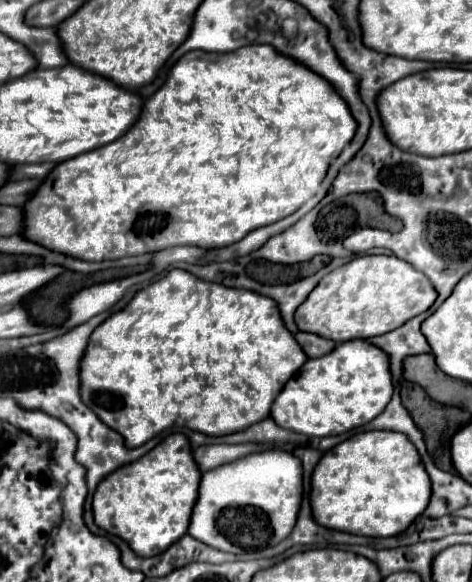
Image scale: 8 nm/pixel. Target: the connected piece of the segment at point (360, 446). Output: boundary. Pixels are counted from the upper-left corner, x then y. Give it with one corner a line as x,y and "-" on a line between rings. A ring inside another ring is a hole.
395,431
355,433
343,443
325,451
319,463
315,465
309,493
311,513
313,519
327,529
337,529
365,537
393,537
405,531
415,521
415,517
423,513
423,507
427,507
427,499
431,497
429,483
431,481
427,479
427,473
419,463
415,445
405,435
399,435

